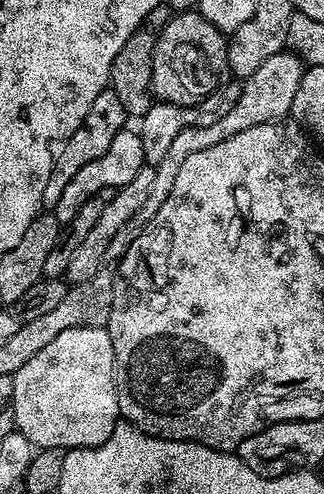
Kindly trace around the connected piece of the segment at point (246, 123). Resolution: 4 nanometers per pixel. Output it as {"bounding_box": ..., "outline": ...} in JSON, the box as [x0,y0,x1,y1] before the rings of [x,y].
{"bounding_box":[106,51,306,262],"outline":[[[282,51],[271,55],[271,59],[267,59],[267,63],[259,67],[259,71],[255,71],[255,75],[244,78],[239,103],[235,103],[235,107],[231,107],[231,111],[227,111],[227,115],[219,119],[219,123],[179,131],[179,135],[175,135],[175,140],[171,143],[171,148],[167,150],[167,155],[163,155],[163,159],[156,162],[155,183],[151,183],[151,191],[143,207],[139,207],[139,211],[135,211],[135,215],[127,219],[127,223],[123,223],[119,231],[115,231],[115,239],[111,239],[111,243],[107,246],[106,262],[120,262],[129,244],[138,237],[139,231],[144,230],[152,222],[159,207],[163,207],[163,199],[171,195],[171,186],[175,184],[175,175],[179,175],[179,167],[190,155],[195,155],[195,151],[215,147],[215,143],[223,143],[223,139],[231,139],[231,135],[239,135],[239,131],[247,131],[247,127],[259,127],[259,123],[271,123],[288,118],[292,114],[295,91],[299,91],[299,83],[303,79],[305,70],[306,66],[301,58],[292,51]]]}

